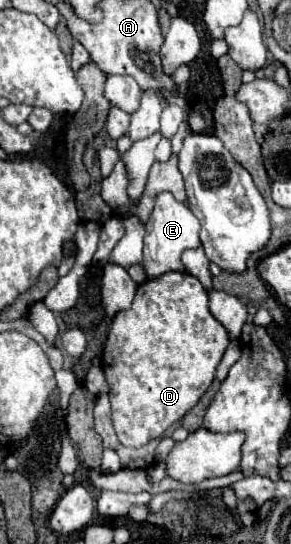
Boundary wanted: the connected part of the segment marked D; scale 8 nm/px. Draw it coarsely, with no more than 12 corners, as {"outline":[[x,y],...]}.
{"outline":[[187,272],[141,284],[101,362],[139,448],[211,386],[229,336]]}

